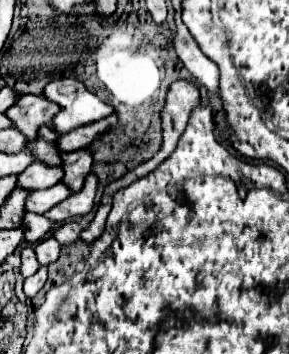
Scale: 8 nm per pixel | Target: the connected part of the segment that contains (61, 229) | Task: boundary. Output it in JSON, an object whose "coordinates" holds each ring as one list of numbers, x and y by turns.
{"coordinates":[[64,222,64,224,60,224,60,226,52,232,52,236,54,236,60,244,72,244,74,240,78,240,80,232,82,232,82,226,80,226,78,222]]}

